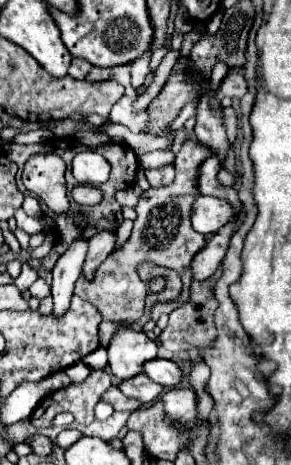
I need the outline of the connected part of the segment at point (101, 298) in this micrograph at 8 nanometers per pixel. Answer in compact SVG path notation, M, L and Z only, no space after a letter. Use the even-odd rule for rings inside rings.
M187 139L177 153L175 159L175 179L167 187L155 187L147 189L143 197L139 199L137 221L133 227L133 233L129 241L123 245L123 249L115 251L103 265L99 267L99 273L95 279L87 281L83 275L75 285L75 295L89 301L99 309L105 321L125 321L133 323L143 315L141 309L141 279L137 275L137 265L143 261L153 261L161 267L173 269L181 275L183 291L181 297L177 297L175 307L181 305L189 297L189 285L191 285L191 261L193 257L205 247L207 239L191 229L191 207L193 201L199 197L197 179L199 179L199 167L205 159L209 159L213 153L209 147L201 145L199 141Z

